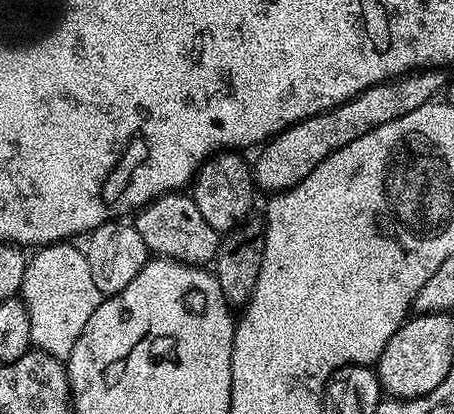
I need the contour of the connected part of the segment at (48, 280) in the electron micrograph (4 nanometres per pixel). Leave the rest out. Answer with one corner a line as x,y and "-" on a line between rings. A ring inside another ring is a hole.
61,242
59,244
46,244
39,250
31,253
26,274
22,278
22,286
18,293
19,299
24,301
26,310
30,314
30,338
39,351
57,358
66,358
74,350
74,342
78,342
78,334
90,322
90,314
98,310
102,294
98,285
90,274
90,262
83,251
75,248
75,243

